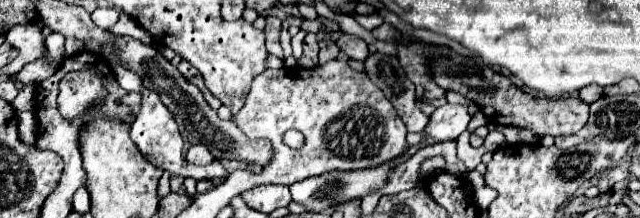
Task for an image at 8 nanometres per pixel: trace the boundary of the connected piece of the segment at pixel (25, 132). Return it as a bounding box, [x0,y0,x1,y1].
[18,111,36,143]

